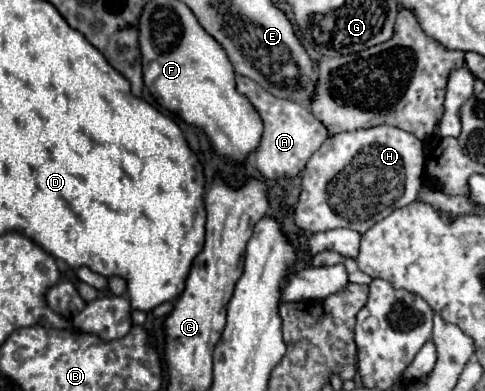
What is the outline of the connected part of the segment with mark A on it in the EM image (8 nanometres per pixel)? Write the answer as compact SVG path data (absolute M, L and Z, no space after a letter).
M236 76L236 84L238 84L238 90L250 98L250 102L256 106L256 110L260 112L260 116L264 120L264 136L262 136L260 148L254 154L258 170L268 180L296 178L304 170L310 156L328 138L326 126L318 118L314 118L314 114L306 106L296 104L292 100L276 98L270 92L266 92L260 84L256 84L254 80L250 80L246 76Z

